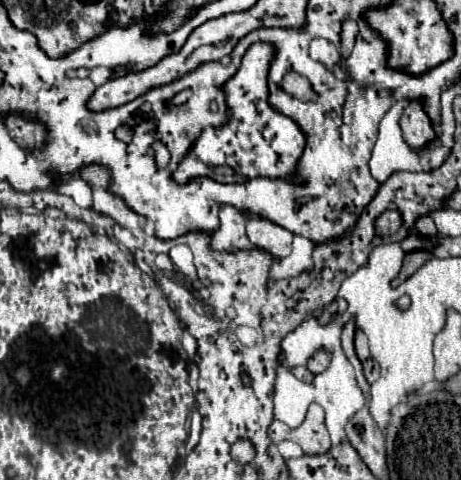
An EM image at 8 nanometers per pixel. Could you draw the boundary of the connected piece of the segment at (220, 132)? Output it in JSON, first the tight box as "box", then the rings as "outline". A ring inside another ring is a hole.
{"box":[171,43,305,183],"outline":[[[253,43],[243,55],[237,73],[223,85],[229,121],[221,127],[207,127],[201,139],[193,143],[185,159],[171,175],[177,183],[187,183],[195,177],[211,177],[219,183],[243,183],[255,177],[291,179],[305,149],[305,133],[287,115],[275,111],[267,97],[267,73],[275,57],[271,43]]]}

